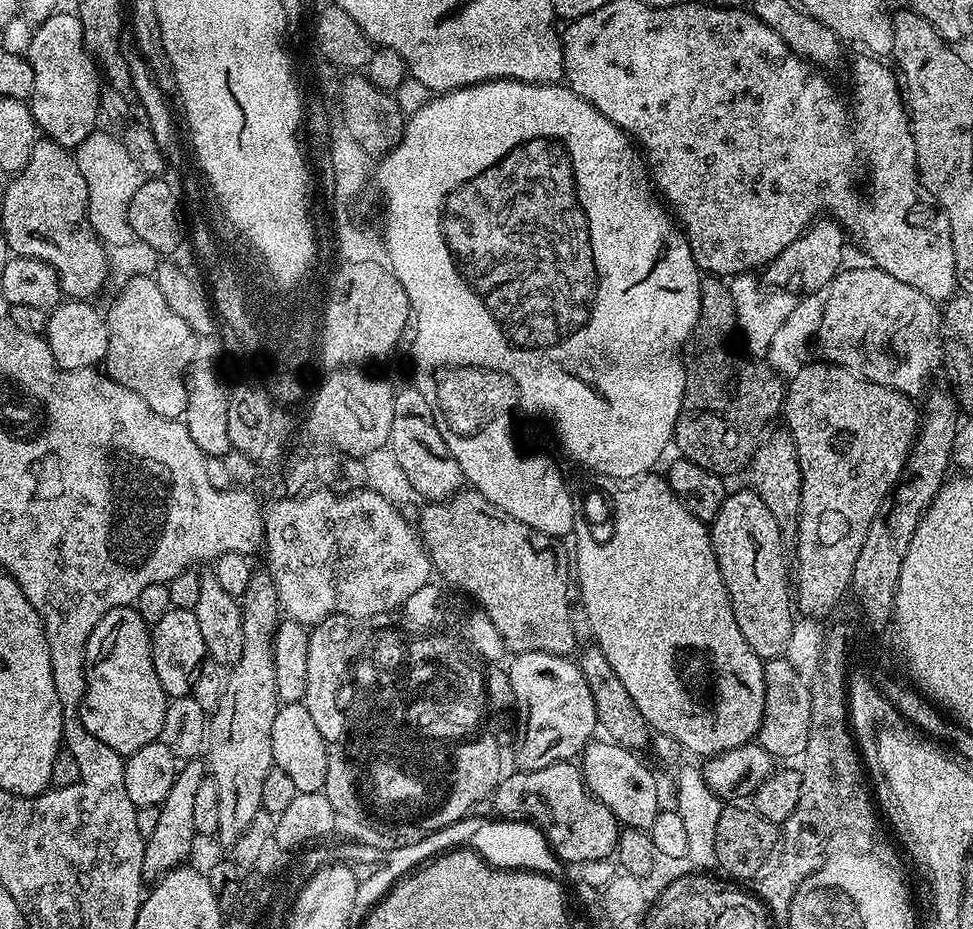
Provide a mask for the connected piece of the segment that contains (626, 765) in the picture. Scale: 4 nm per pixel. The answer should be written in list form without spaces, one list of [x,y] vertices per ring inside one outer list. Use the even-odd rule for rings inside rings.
[[[596,738],[582,753],[582,771],[592,794],[614,813],[623,827],[648,830],[662,811],[660,788],[656,785],[655,774],[636,756],[639,755],[635,751],[623,748],[621,744]]]

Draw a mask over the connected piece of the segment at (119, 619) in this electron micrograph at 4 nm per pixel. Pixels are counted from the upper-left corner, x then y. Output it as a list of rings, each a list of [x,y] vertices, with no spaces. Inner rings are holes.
[[[135,607],[115,608],[110,610],[94,626],[84,651],[84,700],[78,709],[78,719],[90,736],[98,742],[106,742],[110,750],[119,752],[127,758],[132,753],[142,750],[142,746],[157,743],[161,739],[163,723],[170,697],[162,690],[158,674],[154,670],[152,657],[152,638],[150,626],[136,613]]]

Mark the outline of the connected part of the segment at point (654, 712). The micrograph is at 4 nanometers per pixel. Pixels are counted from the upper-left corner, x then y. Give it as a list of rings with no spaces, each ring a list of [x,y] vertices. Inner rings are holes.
[[[645,474],[631,476],[630,478],[599,477],[595,481],[602,499],[608,503],[612,513],[604,516],[600,521],[594,520],[591,509],[574,519],[576,526],[576,556],[574,552],[574,580],[580,583],[579,603],[589,614],[589,630],[595,647],[606,654],[606,662],[610,662],[614,674],[618,674],[622,686],[634,698],[634,706],[642,710],[642,718],[646,718],[649,729],[655,730],[659,735],[669,736],[680,743],[681,749],[693,752],[699,758],[717,756],[720,752],[734,750],[743,744],[753,743],[757,739],[764,713],[764,699],[766,698],[766,678],[764,677],[764,660],[742,638],[742,630],[738,630],[738,622],[734,618],[732,599],[728,597],[728,587],[720,573],[716,555],[712,549],[712,534],[709,525],[699,520],[685,504],[674,494],[663,475]]]

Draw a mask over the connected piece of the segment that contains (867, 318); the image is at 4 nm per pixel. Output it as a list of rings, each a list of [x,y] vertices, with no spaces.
[[[867,267],[841,269],[825,289],[821,357],[831,365],[846,367],[861,378],[892,387],[911,398],[919,397],[925,391],[930,374],[944,360],[943,311],[914,286],[886,274],[881,268]]]

